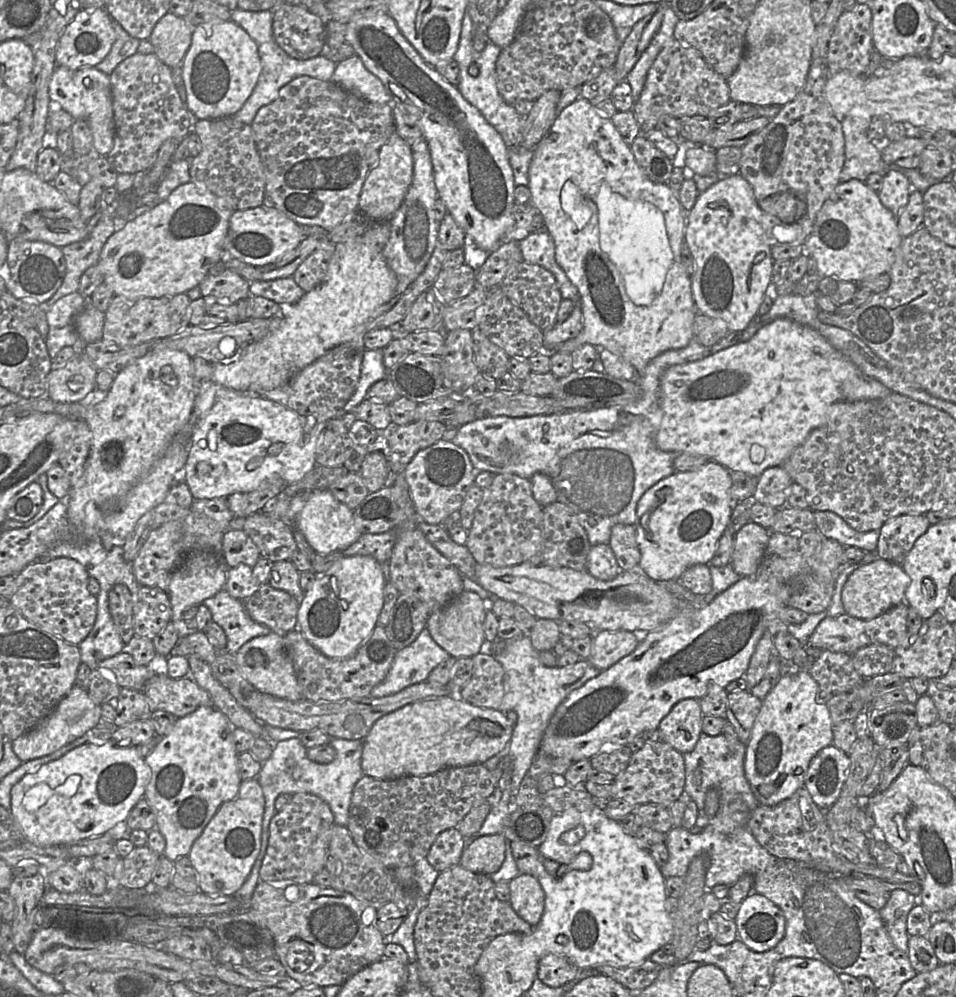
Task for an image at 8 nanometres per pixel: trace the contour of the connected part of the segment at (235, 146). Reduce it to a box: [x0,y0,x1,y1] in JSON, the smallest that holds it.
[188,116,265,211]

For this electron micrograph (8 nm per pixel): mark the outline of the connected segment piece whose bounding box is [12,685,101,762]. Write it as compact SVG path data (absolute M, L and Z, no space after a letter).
M75 685L43 722L12 741L13 752L22 762L47 756L93 729L100 716L100 706L93 701L88 691Z

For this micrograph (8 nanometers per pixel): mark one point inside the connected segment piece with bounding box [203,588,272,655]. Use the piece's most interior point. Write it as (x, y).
(230, 613)

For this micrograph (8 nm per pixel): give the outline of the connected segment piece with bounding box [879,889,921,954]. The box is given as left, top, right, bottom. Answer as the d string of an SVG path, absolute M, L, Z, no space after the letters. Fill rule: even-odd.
M895 889L890 893L886 905L879 910L895 947L908 954L910 936L907 933L907 917L910 910L920 903L920 895L913 895L905 890Z

